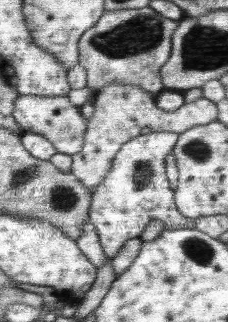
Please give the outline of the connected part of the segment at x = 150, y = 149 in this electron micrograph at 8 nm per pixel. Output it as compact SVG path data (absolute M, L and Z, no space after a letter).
M158 131L125 141L114 156L110 171L92 192L90 223L94 225L107 257L114 257L126 241L138 238L150 221L162 221L165 230L195 227L194 221L178 211L175 191L166 178L165 157L174 149L178 136Z

